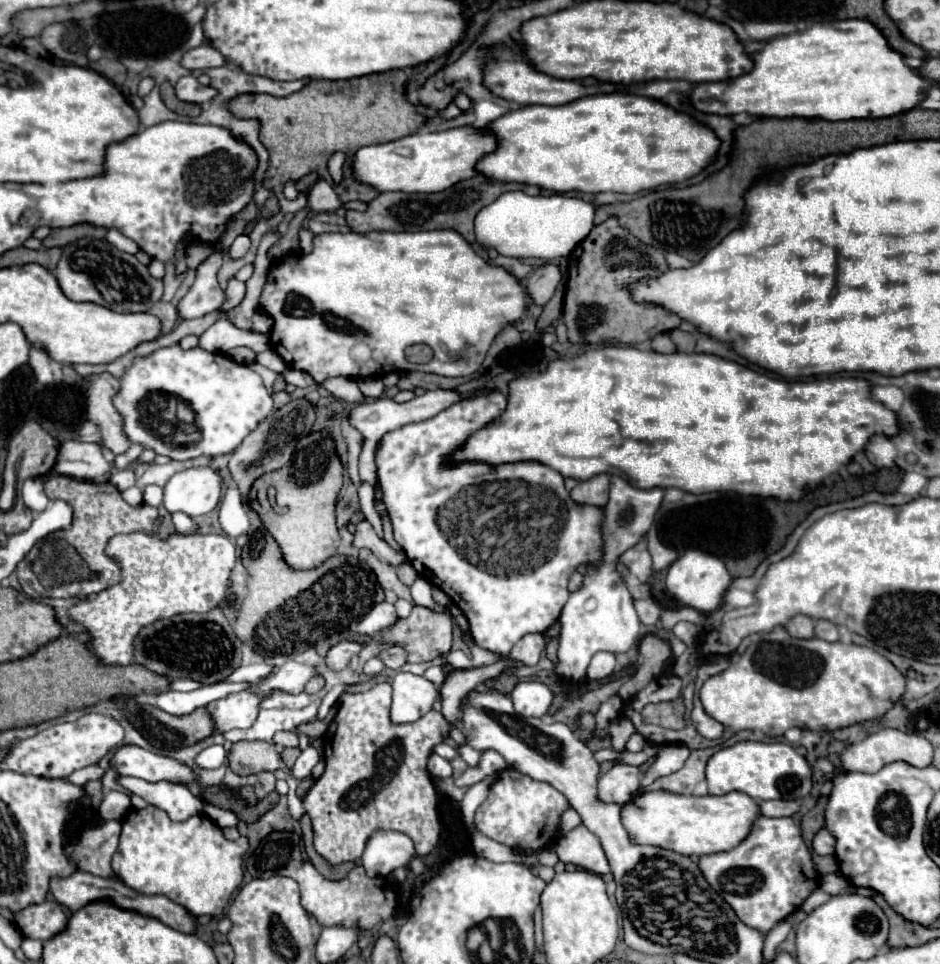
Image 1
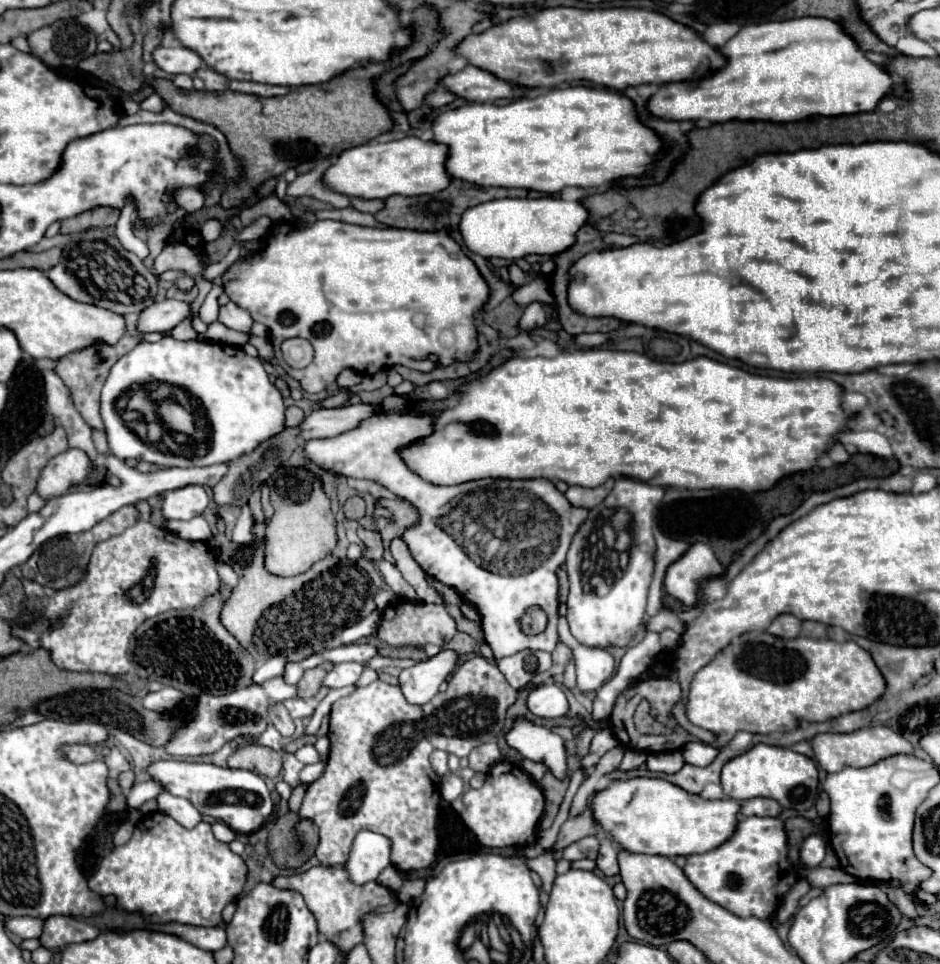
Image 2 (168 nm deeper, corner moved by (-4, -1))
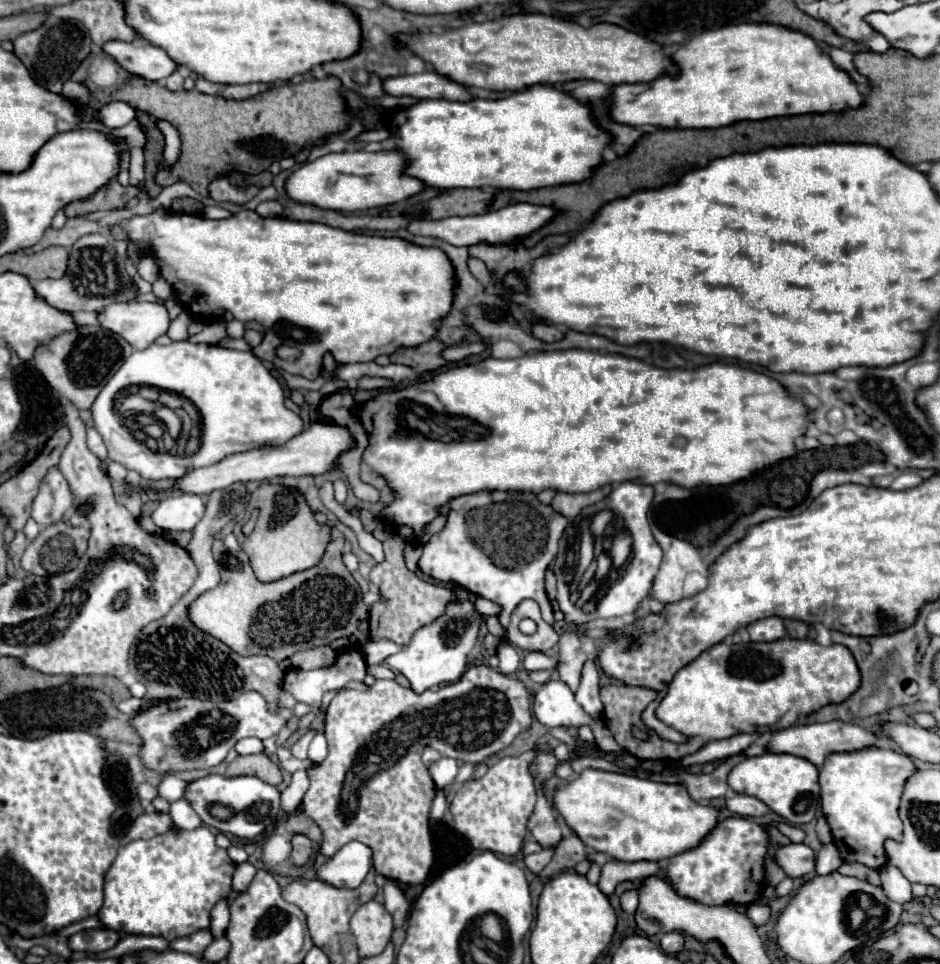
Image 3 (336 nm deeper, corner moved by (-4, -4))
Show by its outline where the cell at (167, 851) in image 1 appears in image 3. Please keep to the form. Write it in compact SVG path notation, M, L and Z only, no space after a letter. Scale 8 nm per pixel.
M208 826L196 830L180 830L178 834L168 832L148 840L132 840L120 846L118 856L104 880L104 904L98 910L100 922L116 932L124 934L146 934L174 940L190 936L196 930L210 928L210 912L218 900L232 894L232 874L236 864L228 858L224 848L218 848L214 834Z

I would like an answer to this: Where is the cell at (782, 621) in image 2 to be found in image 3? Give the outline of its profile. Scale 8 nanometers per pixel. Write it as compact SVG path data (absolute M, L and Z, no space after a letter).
M778 616L756 620L756 622L748 624L746 630L748 630L752 642L770 642L770 640L780 640L782 636L786 636L784 620Z

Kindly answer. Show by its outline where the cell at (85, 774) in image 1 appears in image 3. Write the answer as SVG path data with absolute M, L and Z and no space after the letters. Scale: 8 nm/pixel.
M138 784L136 792L138 792L140 800L146 800L146 802L152 802L158 796L158 788L152 784Z

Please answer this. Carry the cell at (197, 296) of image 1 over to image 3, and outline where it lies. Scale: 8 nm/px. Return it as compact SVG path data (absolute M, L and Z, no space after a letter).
M114 302L100 314L102 328L118 332L134 350L144 350L156 338L166 334L170 326L168 312L162 302Z

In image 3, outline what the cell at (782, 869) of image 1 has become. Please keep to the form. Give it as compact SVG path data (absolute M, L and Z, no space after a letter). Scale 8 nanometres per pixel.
M730 816L720 820L696 848L668 858L666 878L680 896L700 904L722 906L736 902L750 906L762 892L766 850L768 834L762 826L750 818Z

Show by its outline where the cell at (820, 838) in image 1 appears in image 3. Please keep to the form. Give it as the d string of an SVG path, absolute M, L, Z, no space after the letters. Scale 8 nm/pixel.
M806 844L780 846L774 852L774 860L790 878L804 876L814 870L814 852Z

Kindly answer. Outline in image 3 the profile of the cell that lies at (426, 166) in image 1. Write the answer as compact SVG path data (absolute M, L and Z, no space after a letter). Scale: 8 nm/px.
M396 150L326 154L294 170L286 178L284 188L286 194L298 204L312 204L318 208L338 210L338 212L358 212L358 210L390 206L418 194L424 188L422 182L404 176L402 174L404 168L406 168L406 156Z

